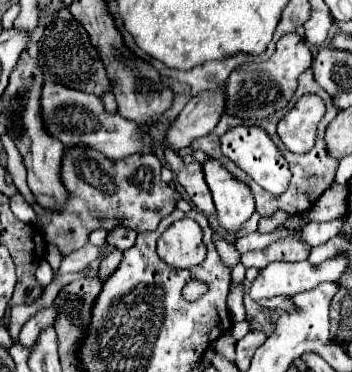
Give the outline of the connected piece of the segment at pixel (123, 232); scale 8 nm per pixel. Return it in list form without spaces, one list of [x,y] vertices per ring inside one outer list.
[[[114,227],[112,231],[108,231],[108,245],[120,251],[126,251],[130,245],[134,245],[136,241],[136,231],[128,229],[128,227]]]

